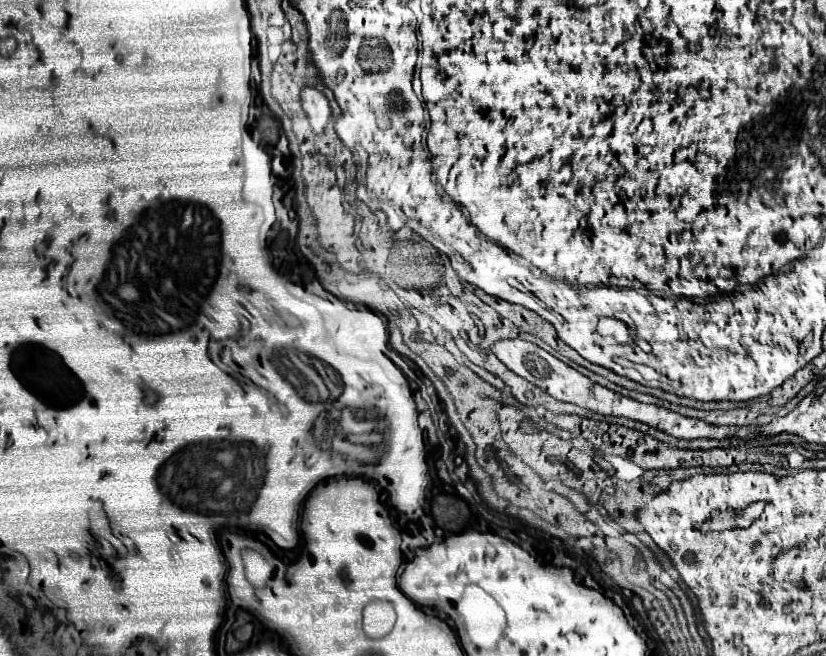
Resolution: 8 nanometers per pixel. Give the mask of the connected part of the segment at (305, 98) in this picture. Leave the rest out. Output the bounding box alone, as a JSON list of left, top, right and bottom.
[300,86,332,134]

